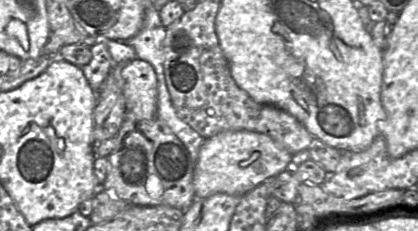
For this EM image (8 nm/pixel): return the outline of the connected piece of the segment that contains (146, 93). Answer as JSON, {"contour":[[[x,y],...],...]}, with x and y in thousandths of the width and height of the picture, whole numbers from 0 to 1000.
{"contour":[[[333,251],[292,294],[294,385],[306,515],[354,519],[376,506],[378,368],[366,286]]]}

